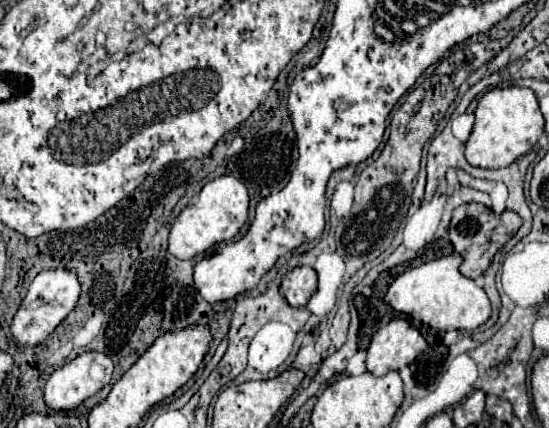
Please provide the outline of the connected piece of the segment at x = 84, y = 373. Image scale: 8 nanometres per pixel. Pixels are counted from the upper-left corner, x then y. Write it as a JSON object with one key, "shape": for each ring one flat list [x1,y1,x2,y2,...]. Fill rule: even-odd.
{"shape":[[83,353,77,355,73,361,63,365,61,369,53,371,47,385,45,385,45,405,53,411,69,411,79,407,85,399,93,397,99,389,103,389,111,381,113,361,105,353]]}

